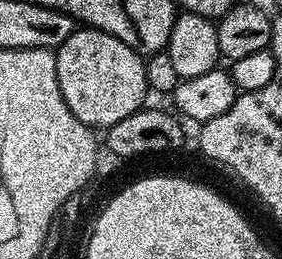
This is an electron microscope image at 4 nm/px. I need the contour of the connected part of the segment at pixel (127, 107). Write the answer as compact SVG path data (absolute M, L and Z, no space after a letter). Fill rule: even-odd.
M77 27L55 52L59 91L63 91L67 107L71 107L71 115L75 115L75 119L79 119L84 125L90 127L114 125L119 123L119 119L127 119L127 115L131 115L146 104L145 93L150 92L145 74L146 58L131 47L127 47L123 39L115 39L115 35L107 35L98 29Z

